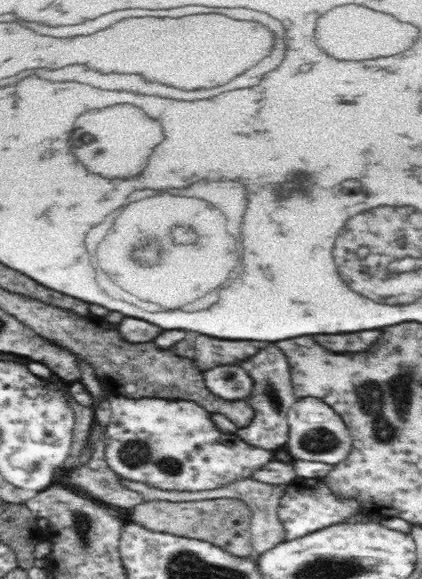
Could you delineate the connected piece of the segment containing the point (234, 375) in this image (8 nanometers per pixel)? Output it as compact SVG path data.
M222 365L204 373L206 385L210 393L224 397L224 399L244 399L250 397L252 379L248 373L234 365Z

